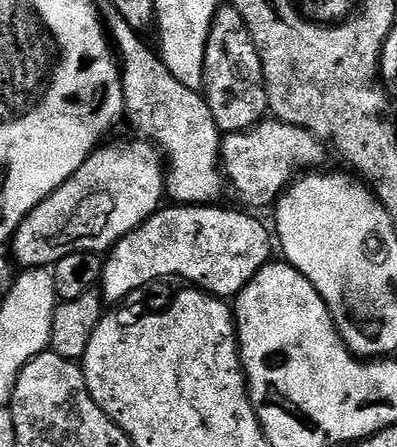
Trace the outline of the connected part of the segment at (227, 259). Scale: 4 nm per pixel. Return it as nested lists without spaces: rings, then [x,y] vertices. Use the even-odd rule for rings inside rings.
[[[170,204],[165,208],[159,209],[158,213],[150,217],[149,220],[143,222],[138,229],[133,230],[128,236],[124,236],[114,246],[113,250],[109,251],[105,255],[104,265],[102,267],[102,281],[100,283],[100,293],[107,303],[110,302],[122,302],[126,297],[129,296],[133,290],[138,290],[141,286],[146,286],[149,282],[154,282],[157,278],[183,278],[183,283],[189,284],[191,287],[204,290],[208,294],[213,294],[215,298],[223,300],[230,300],[237,296],[243,288],[256,276],[256,272],[260,272],[263,266],[267,265],[271,261],[272,255],[270,255],[270,242],[272,246],[272,234],[262,222],[257,222],[253,218],[253,213],[243,212],[241,209],[238,210],[221,210],[221,205],[218,204],[207,204],[204,206],[188,206],[185,204]]]

